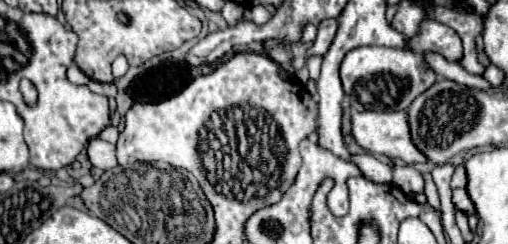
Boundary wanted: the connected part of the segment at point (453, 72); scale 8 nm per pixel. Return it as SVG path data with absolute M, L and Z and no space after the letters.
M426 52L424 54L424 62L428 64L428 68L432 68L440 78L448 78L454 80L458 84L466 84L466 86L476 86L482 90L490 90L490 86L486 86L486 82L482 82L482 76L472 76L466 70L462 70L462 66L458 66L458 62L450 62L446 58L442 58L442 54L434 54L434 52Z

